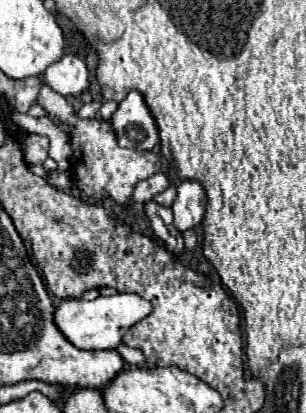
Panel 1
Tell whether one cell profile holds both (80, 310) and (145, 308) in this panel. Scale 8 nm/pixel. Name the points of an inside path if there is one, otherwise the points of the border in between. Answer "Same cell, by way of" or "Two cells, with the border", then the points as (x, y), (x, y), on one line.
Same cell, by way of (112, 304)

